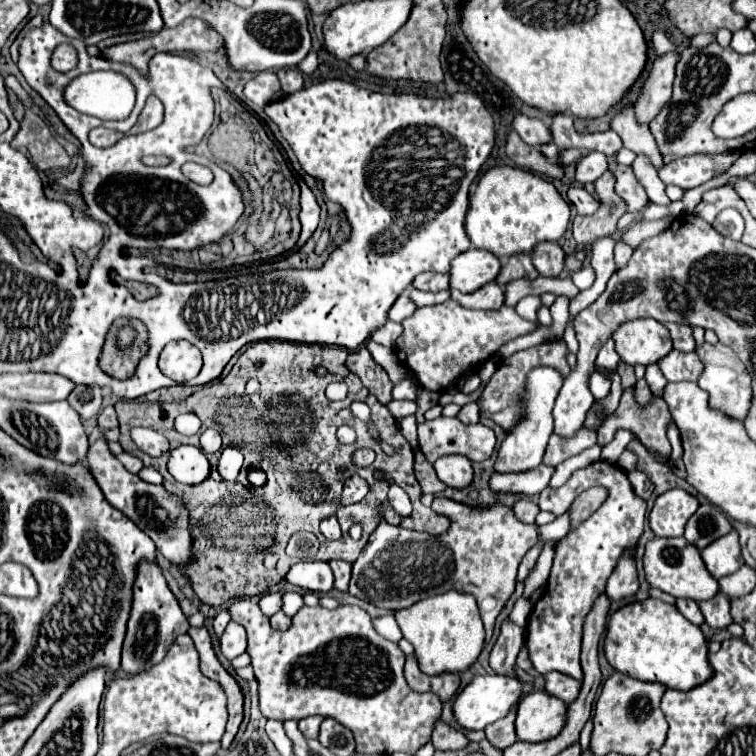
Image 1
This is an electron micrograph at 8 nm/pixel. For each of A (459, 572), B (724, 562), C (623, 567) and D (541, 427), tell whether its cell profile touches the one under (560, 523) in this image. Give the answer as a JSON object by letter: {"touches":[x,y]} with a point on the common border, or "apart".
{"A":{"touches":[538,532]},"B":"apart","C":"apart","D":"apart"}

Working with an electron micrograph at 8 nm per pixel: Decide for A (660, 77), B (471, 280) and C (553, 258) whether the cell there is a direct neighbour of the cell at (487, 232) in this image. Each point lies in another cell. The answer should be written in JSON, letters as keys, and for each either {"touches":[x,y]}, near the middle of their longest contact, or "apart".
{"A":"apart","B":{"touches":[488,251]},"C":{"touches":[542,242]}}

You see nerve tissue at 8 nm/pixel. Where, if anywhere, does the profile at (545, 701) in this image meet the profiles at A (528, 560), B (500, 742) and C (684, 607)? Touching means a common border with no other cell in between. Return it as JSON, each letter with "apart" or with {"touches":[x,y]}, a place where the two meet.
{"A":"apart","B":{"touches":[514,724]},"C":"apart"}

